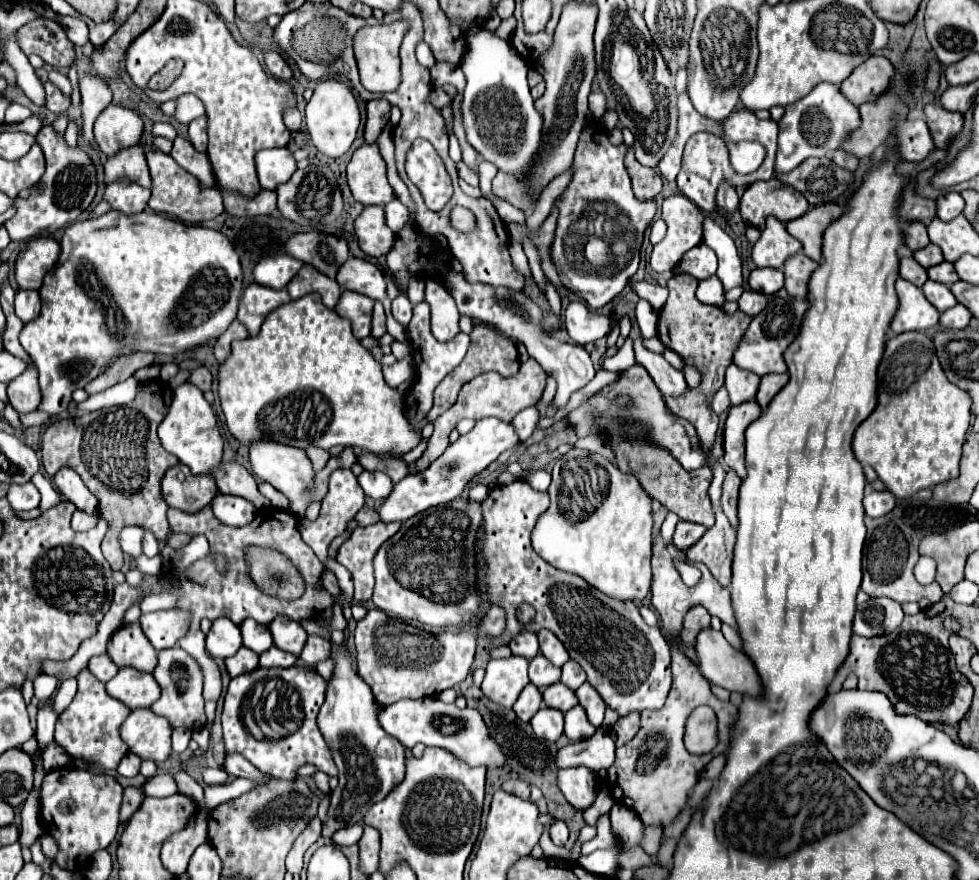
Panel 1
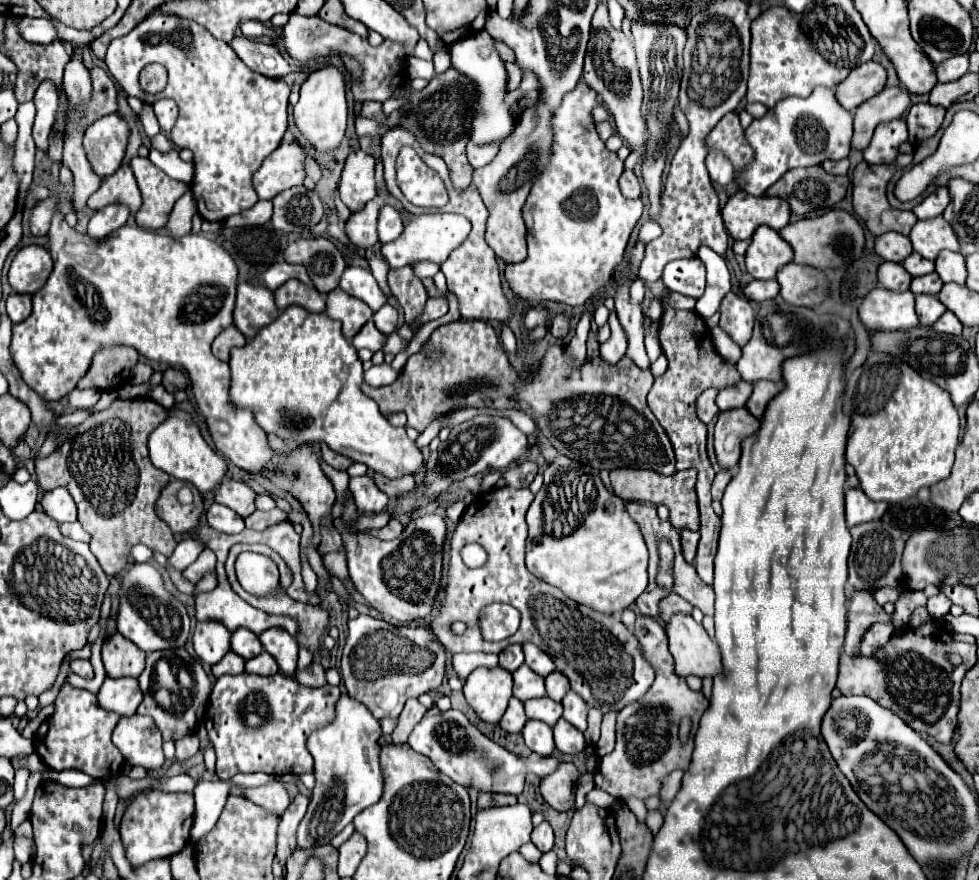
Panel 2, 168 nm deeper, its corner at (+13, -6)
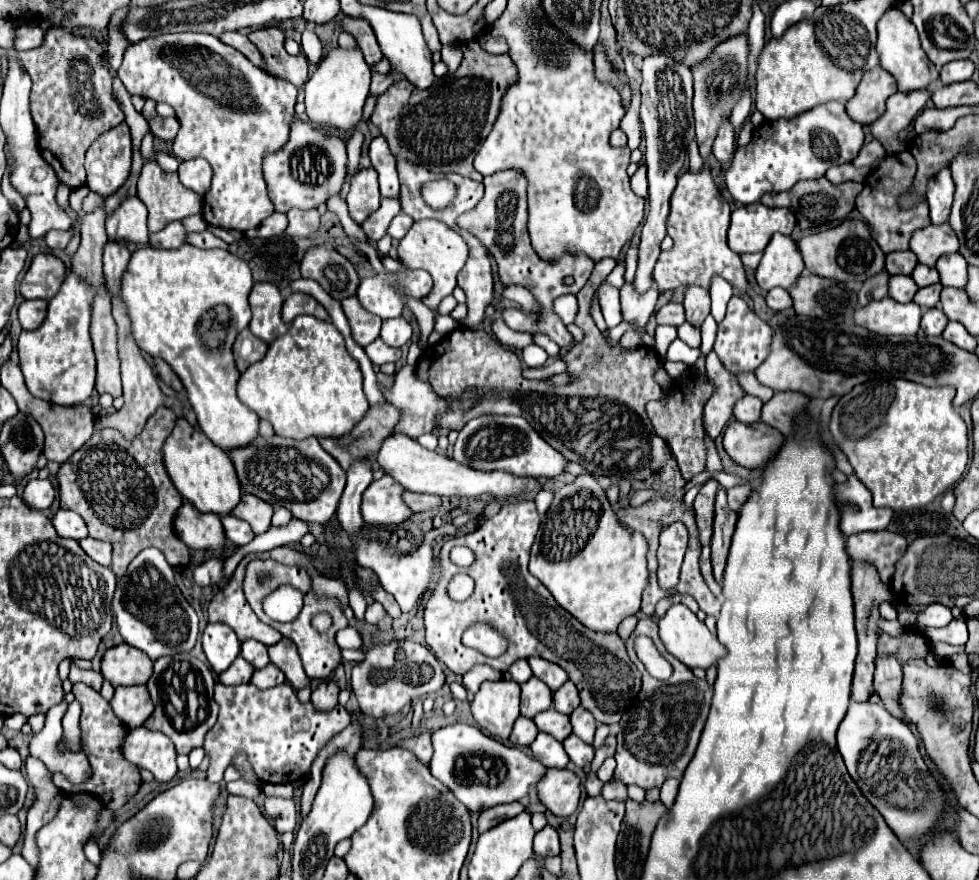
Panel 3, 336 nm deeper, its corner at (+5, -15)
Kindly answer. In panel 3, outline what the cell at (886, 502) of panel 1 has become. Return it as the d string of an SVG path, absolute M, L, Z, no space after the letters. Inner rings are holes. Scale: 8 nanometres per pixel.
M849 476L845 484L837 484L837 504L841 510L841 532L845 536L867 530L885 530L893 518L891 508L873 506L871 492L857 476Z

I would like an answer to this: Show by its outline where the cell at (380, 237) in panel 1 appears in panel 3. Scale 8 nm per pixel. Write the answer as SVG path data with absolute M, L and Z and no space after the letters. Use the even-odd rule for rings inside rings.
M381 200L381 206L377 212L373 212L363 224L363 232L367 234L367 238L371 242L379 242L389 228L389 222L393 220L393 216L397 216L401 212L401 204L399 200Z

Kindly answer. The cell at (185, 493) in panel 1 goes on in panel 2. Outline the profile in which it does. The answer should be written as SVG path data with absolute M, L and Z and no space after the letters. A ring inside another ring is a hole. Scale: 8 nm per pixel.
M173 479L161 491L161 497L157 499L155 509L157 509L157 515L171 527L173 533L185 535L185 533L191 533L197 527L199 517L203 513L203 499L191 483ZM183 487L189 487L193 491L193 503L189 503L189 505L183 505L183 503L177 501L177 491L183 489Z

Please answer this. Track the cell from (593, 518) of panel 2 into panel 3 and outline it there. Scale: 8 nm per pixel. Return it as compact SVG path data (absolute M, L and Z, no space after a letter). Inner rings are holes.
M581 474L555 492L531 550L529 572L539 578L557 604L581 620L581 624L597 632L615 632L621 620L639 612L643 590L649 586L647 550L649 544L645 536L619 522L597 480L591 480L589 474Z

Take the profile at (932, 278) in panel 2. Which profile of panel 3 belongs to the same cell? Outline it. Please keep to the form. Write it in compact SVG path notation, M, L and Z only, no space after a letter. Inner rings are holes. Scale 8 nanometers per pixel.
M931 284L931 286L919 288L913 300L915 300L923 310L933 308L933 306L939 306L939 294L941 294L941 290L943 290L941 284Z

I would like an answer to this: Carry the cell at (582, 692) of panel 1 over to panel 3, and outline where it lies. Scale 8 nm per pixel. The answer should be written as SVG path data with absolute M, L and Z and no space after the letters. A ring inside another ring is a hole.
M577 706L571 714L571 724L573 724L573 734L577 734L583 742L593 744L597 724L595 724L595 718L591 712L585 712L585 708Z

